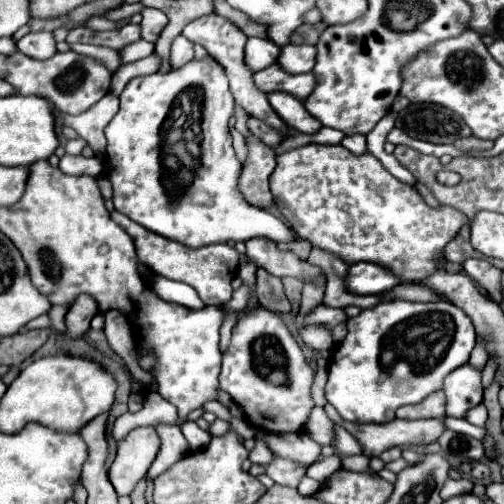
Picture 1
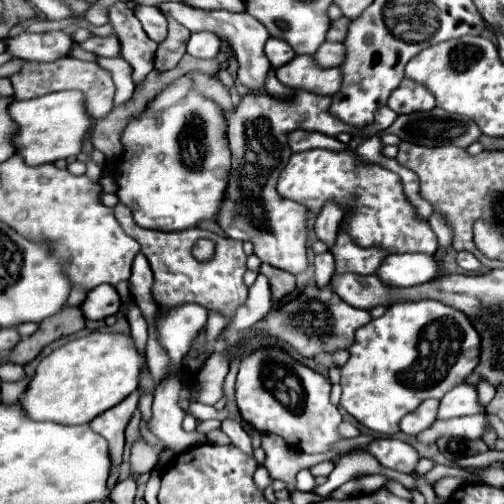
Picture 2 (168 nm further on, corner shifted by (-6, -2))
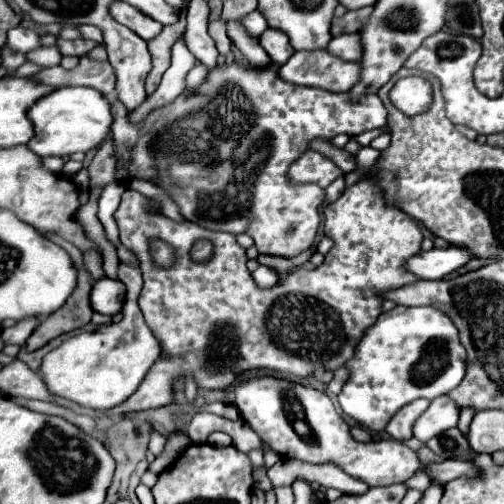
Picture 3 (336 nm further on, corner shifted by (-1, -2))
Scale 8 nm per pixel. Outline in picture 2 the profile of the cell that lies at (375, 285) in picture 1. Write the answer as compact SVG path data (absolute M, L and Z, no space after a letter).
M390 254L382 262L378 276L386 284L408 288L434 280L438 276L438 262L430 254Z

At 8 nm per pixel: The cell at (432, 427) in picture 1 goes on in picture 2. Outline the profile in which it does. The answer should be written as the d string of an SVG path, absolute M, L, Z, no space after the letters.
M472 414L472 416L452 418L448 422L434 422L434 426L424 430L418 436L418 440L424 444L434 444L436 438L440 438L440 434L460 436L466 440L480 440L488 428L490 428L490 422L488 422L486 414Z

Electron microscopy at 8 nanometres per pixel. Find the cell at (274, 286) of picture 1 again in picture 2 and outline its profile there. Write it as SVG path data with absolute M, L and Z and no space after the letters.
M262 264L260 272L264 276L268 276L268 280L270 280L274 304L278 304L286 294L290 294L296 288L296 276L286 272L286 270L278 270L278 268L270 266L270 264Z

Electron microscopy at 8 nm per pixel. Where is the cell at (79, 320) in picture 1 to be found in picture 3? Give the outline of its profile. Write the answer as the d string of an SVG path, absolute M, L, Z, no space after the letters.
M101 278L91 290L91 308L99 314L117 314L125 302L125 286L119 280Z

